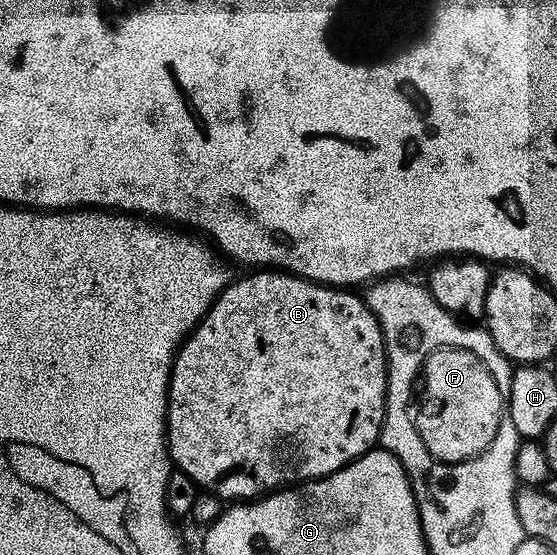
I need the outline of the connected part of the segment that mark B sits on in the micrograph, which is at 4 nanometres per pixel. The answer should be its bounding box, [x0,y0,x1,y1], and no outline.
[168,270,388,502]

